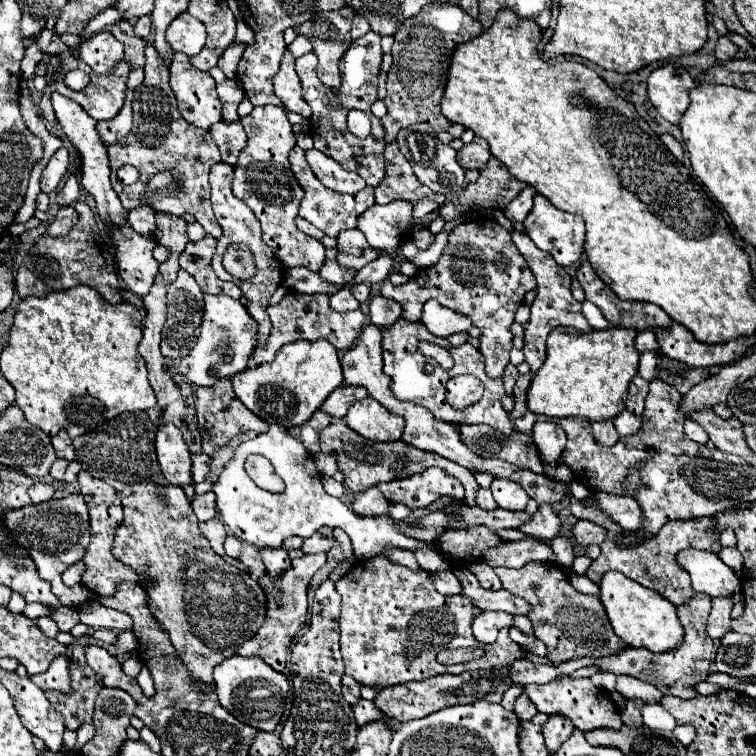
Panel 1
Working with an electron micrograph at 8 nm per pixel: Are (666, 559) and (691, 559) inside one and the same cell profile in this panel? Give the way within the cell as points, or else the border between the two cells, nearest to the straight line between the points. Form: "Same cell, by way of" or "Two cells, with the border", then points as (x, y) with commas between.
Two cells, with the border (697, 593), (693, 589), (688, 573), (683, 568), (680, 568), (680, 565), (676, 562), (678, 552), (697, 548), (718, 555)

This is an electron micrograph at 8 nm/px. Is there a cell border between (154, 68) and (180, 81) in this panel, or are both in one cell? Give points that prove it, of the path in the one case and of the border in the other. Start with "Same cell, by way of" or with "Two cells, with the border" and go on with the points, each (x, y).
Two cells, with the border (169, 67), (169, 83), (174, 91), (177, 107), (182, 118), (195, 127), (209, 130)

